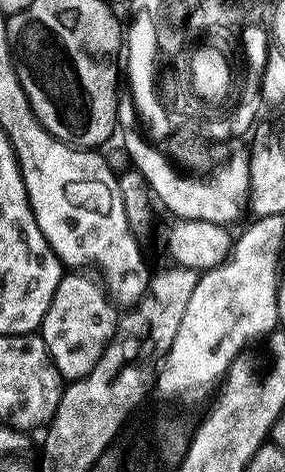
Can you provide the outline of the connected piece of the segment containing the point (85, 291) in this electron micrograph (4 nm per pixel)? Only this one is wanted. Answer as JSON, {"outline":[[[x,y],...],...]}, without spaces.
{"outline":[[[68,271],[61,276],[54,299],[50,299],[50,307],[38,330],[54,367],[65,382],[90,375],[94,363],[102,359],[102,351],[106,351],[118,320],[117,306],[110,300],[105,286],[97,278],[96,282],[84,273],[87,272]]]}

